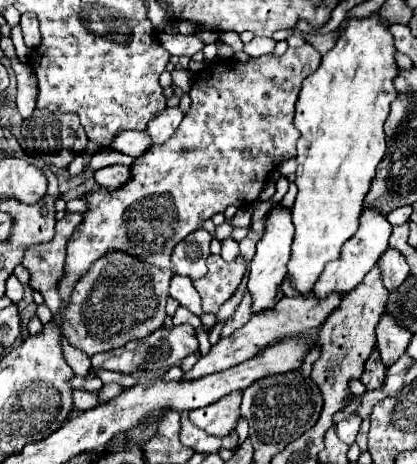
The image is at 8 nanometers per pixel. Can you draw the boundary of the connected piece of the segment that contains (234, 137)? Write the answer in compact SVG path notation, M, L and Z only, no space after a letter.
M304 44L300 48L286 50L282 56L270 54L250 58L248 62L220 60L202 68L194 76L194 86L190 90L192 104L176 134L168 142L156 144L140 156L138 164L130 168L134 172L132 180L122 188L114 192L98 188L84 198L90 210L84 214L84 222L78 226L68 244L66 276L58 284L62 300L70 300L70 292L78 276L82 276L82 272L86 272L90 264L102 256L102 252L108 252L110 248L124 248L142 260L156 260L160 268L174 268L170 264L170 252L190 232L198 230L204 220L224 212L228 206L256 202L270 172L274 172L284 160L294 158L294 144L298 140L298 130L292 126L294 104L298 100L302 80L316 72L318 66L320 54L312 44Z

